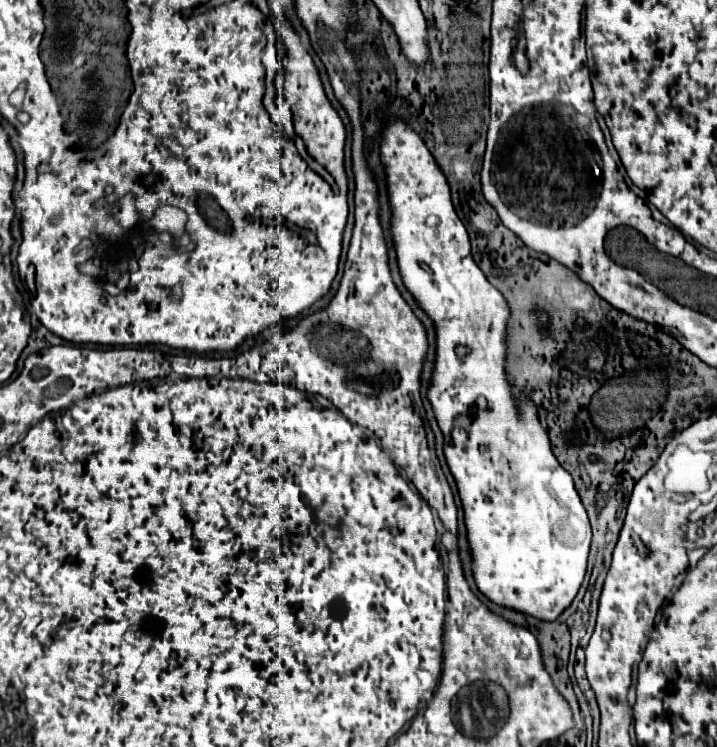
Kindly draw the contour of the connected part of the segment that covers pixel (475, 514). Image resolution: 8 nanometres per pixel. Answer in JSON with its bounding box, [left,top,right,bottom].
[381,121,591,621]

